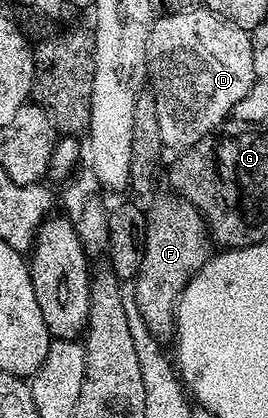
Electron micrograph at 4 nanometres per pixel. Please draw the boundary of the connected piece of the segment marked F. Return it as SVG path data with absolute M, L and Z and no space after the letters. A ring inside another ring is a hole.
M169 193L166 199L158 198L148 208L147 216L143 263L131 290L138 299L139 313L150 333L156 337L172 336L175 331L177 298L194 273L203 269L211 257L211 236L201 212L173 193Z

